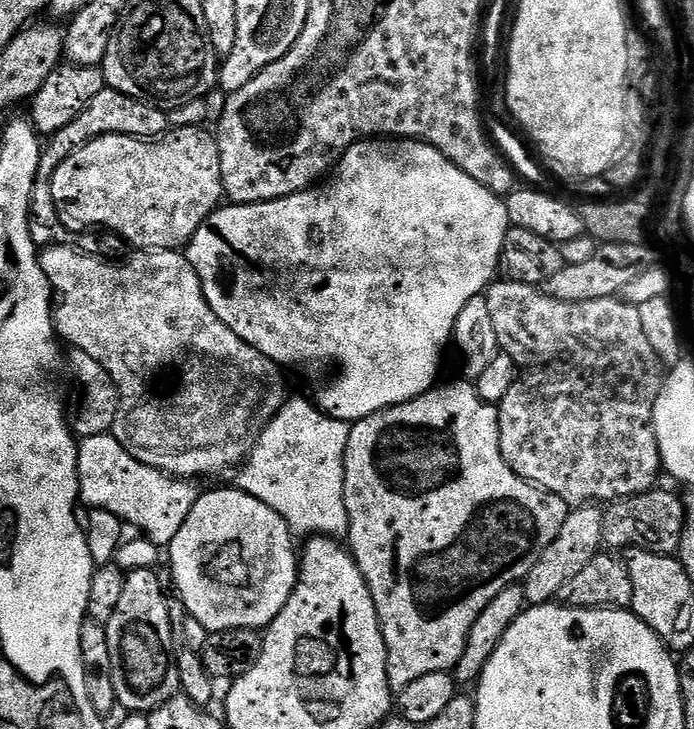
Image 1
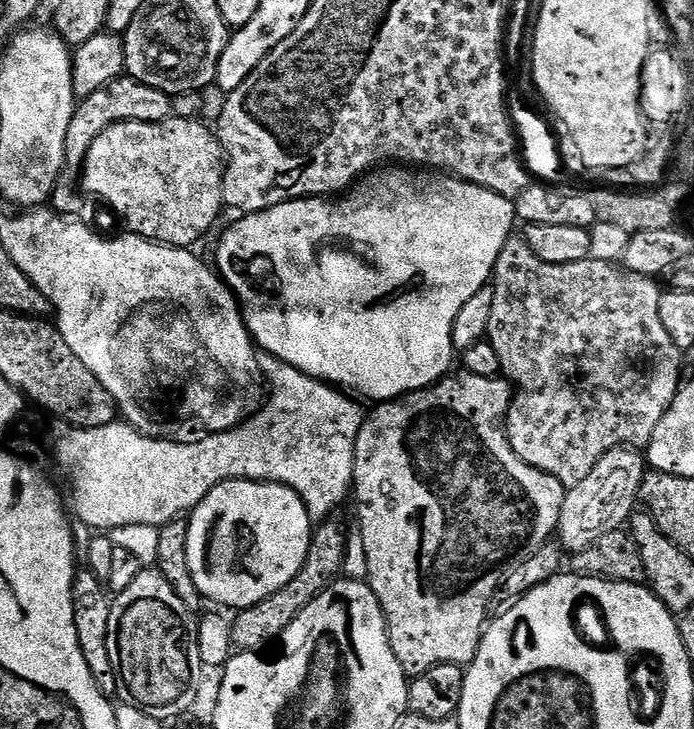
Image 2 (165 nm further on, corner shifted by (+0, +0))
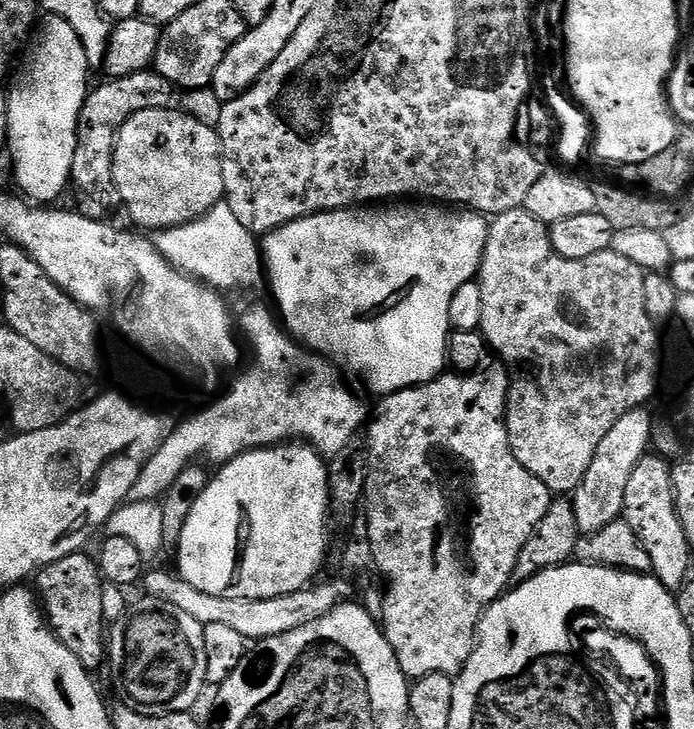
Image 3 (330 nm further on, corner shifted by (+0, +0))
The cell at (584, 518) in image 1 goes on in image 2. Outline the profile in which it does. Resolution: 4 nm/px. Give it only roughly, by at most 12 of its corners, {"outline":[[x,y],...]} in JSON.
{"outline":[[615,448],[567,489],[556,527],[581,552],[637,511],[645,457]]}

